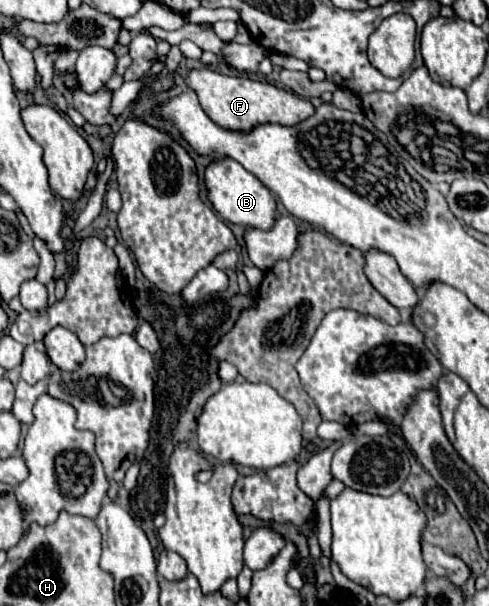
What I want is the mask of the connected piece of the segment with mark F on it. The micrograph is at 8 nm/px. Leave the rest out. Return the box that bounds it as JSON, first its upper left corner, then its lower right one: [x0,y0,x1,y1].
[185,69,315,131]

